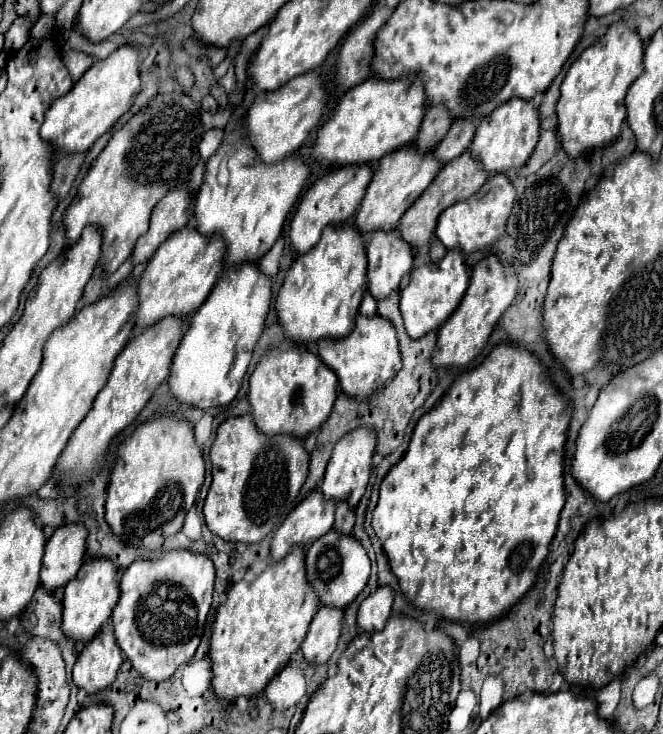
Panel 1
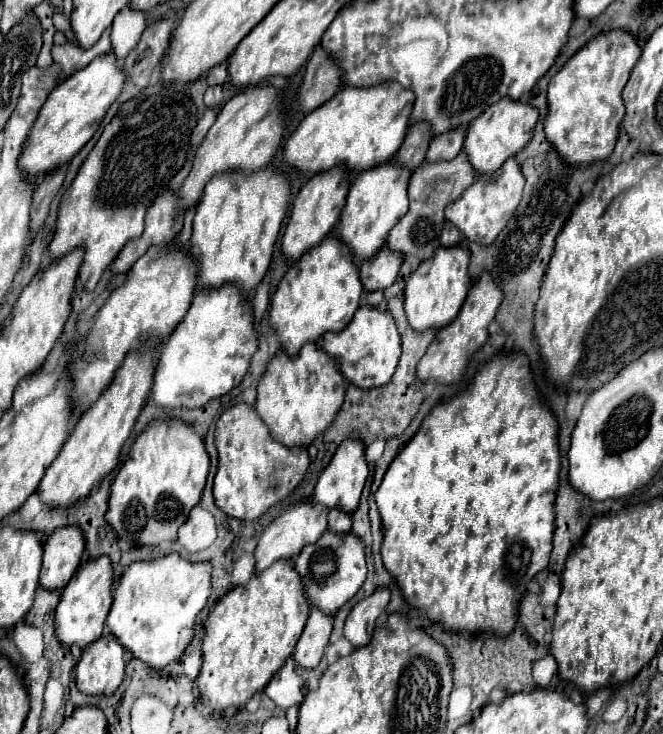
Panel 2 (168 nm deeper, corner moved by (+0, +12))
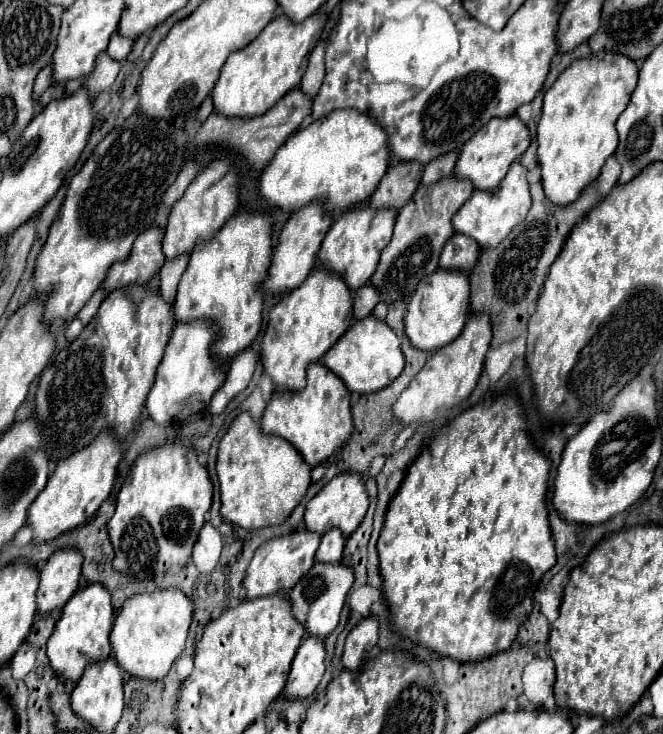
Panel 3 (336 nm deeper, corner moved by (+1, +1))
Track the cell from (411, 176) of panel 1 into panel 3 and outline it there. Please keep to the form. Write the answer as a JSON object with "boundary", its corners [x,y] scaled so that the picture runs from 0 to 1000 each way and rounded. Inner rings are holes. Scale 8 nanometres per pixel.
{"boundary":[[[555,277],[549,282],[537,282],[537,287],[522,287],[519,293],[507,296],[498,315],[492,317],[486,337],[480,342],[480,358],[507,375],[513,375],[528,396],[537,396],[555,386],[564,375],[573,342],[582,331],[588,331],[591,312],[594,312],[597,287],[561,287]]]}

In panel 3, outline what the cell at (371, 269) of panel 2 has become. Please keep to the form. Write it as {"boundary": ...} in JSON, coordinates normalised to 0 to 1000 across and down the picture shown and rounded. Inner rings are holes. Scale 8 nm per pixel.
{"boundary":[[[549,388],[543,391],[543,396],[534,396],[534,435],[540,437],[561,429],[561,421],[567,418],[570,410],[573,410],[570,396],[561,388]]]}

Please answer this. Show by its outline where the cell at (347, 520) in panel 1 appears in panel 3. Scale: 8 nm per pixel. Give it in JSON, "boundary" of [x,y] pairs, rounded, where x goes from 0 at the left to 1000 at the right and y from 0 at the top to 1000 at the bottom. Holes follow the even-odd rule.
{"boundary":[[[501,721],[492,729],[486,729],[483,745],[477,751],[477,767],[513,767],[519,737],[522,734],[510,721]]]}

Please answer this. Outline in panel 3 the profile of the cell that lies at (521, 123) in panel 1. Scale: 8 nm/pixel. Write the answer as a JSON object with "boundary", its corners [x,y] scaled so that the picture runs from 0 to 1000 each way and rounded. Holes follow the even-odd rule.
{"boundary":[[[781,157],[760,162],[739,162],[736,170],[718,178],[718,184],[712,184],[712,189],[706,189],[706,195],[697,200],[685,228],[685,238],[694,244],[709,244],[718,257],[742,260],[766,236],[769,222],[784,217],[787,208],[796,203],[796,198],[799,198],[799,181],[796,173],[781,162]]]}

